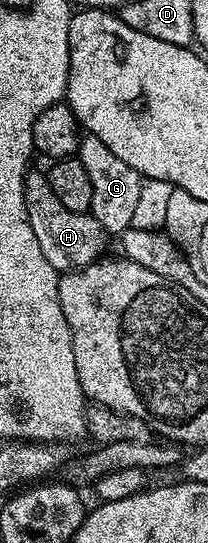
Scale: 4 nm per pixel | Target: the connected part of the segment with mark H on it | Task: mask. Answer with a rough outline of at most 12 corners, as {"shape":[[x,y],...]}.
{"shape":[[48,173],[25,175],[27,220],[47,264],[82,270],[106,253],[103,224],[70,212]]}

